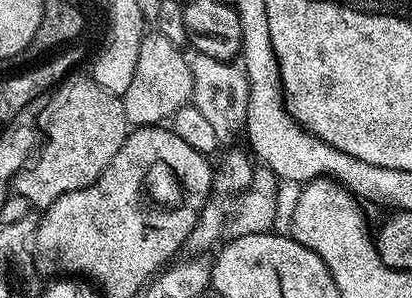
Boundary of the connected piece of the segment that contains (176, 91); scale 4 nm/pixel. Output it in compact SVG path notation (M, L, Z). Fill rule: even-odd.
M158 32L148 33L141 40L141 52L137 52L137 68L133 68L133 81L129 83L129 88L121 95L125 116L132 127L157 126L166 123L185 105L191 102L193 92L193 72L188 55L183 55L184 51L165 36Z

